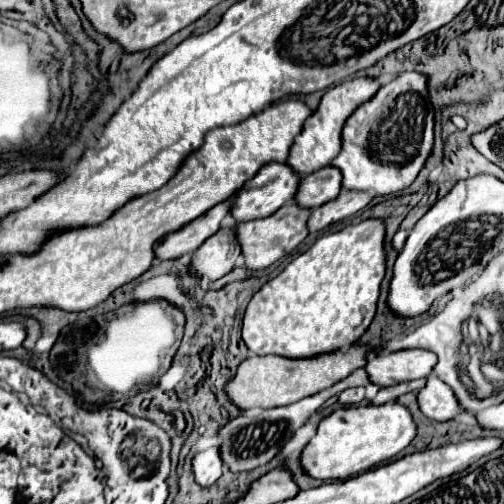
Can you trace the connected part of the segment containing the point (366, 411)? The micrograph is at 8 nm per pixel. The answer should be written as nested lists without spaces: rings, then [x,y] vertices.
[[[396,402],[382,406],[342,406],[326,416],[300,454],[302,470],[316,480],[346,480],[402,452],[416,436],[410,412]]]

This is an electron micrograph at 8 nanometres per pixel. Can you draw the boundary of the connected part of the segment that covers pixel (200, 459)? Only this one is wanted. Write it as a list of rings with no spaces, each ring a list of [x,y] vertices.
[[[218,446],[196,454],[192,458],[192,470],[194,470],[194,480],[198,486],[202,488],[212,486],[222,476],[222,460],[218,456]]]

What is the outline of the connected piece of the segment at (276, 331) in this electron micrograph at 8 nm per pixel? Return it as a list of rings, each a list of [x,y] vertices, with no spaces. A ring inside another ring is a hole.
[[[364,220],[360,224],[346,226],[344,230],[324,234],[306,252],[294,258],[276,278],[268,280],[248,302],[242,324],[242,340],[252,354],[258,356],[282,356],[282,358],[312,358],[328,352],[348,348],[360,340],[368,330],[374,314],[376,300],[380,296],[380,282],[386,272],[386,256],[382,248],[384,222]]]

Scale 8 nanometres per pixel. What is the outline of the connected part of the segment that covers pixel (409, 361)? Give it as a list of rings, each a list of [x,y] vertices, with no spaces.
[[[398,350],[368,356],[366,374],[376,386],[394,386],[402,380],[416,380],[432,374],[436,356],[428,350]]]

